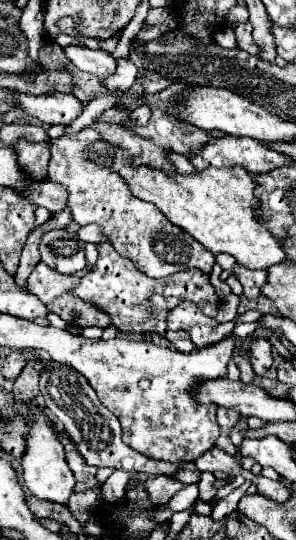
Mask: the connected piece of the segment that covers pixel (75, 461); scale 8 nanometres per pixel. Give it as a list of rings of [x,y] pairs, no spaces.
[[[60,433],[60,441],[62,441],[64,447],[66,447],[66,461],[68,461],[72,473],[74,473],[74,477],[76,477],[76,487],[74,487],[74,491],[76,491],[76,493],[82,493],[82,491],[86,491],[86,489],[94,489],[94,487],[98,485],[98,483],[96,483],[96,471],[98,471],[98,469],[84,463],[84,459],[80,457],[80,453],[76,451],[76,445],[68,439],[66,433]]]

